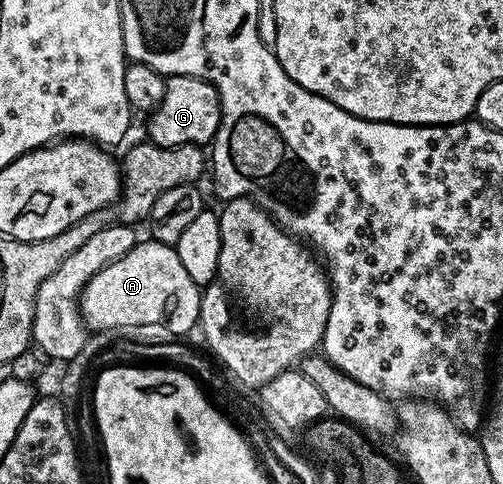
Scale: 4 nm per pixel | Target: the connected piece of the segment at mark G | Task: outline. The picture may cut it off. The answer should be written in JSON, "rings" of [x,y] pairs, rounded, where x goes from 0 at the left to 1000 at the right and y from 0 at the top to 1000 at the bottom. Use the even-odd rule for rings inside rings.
{"rings":[[[344,157],[332,165],[328,202],[320,202],[314,223],[298,233],[290,287],[312,302],[360,302],[362,298],[417,300],[439,252],[439,219],[431,186],[414,165],[394,165],[390,157]]]}

